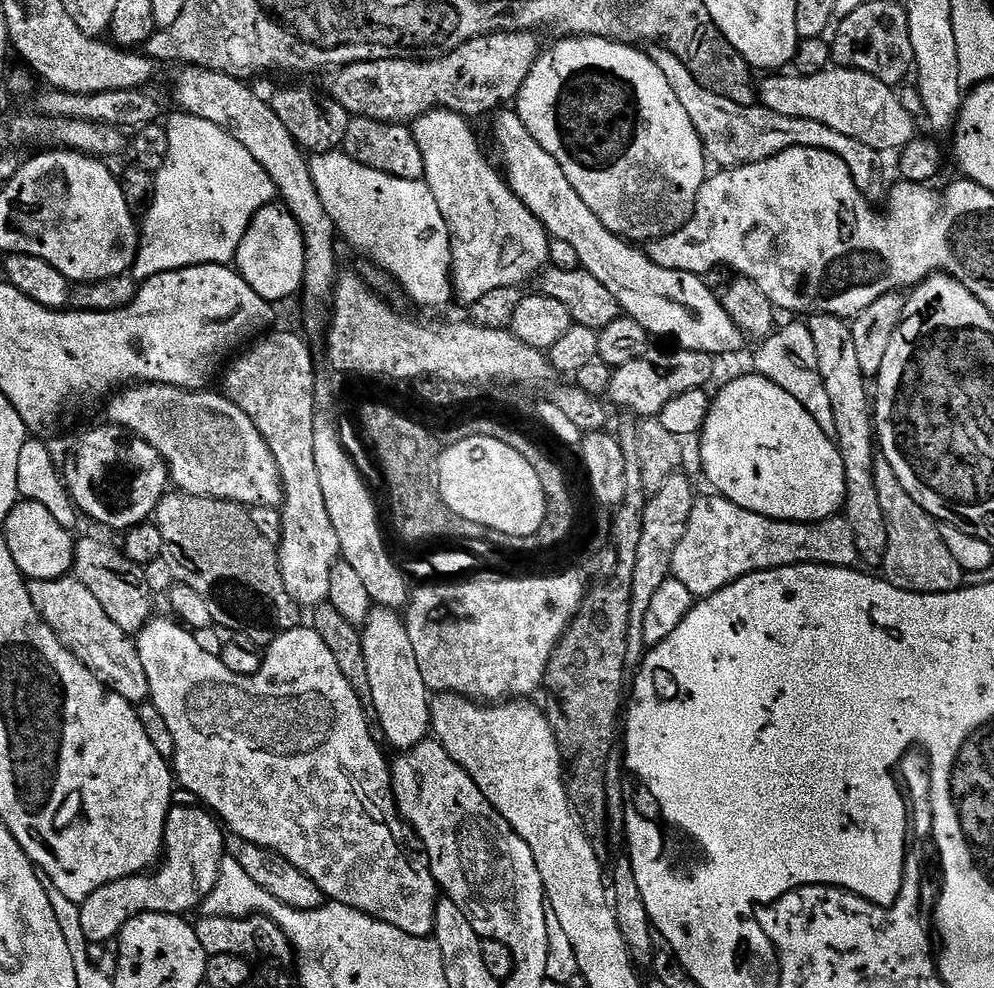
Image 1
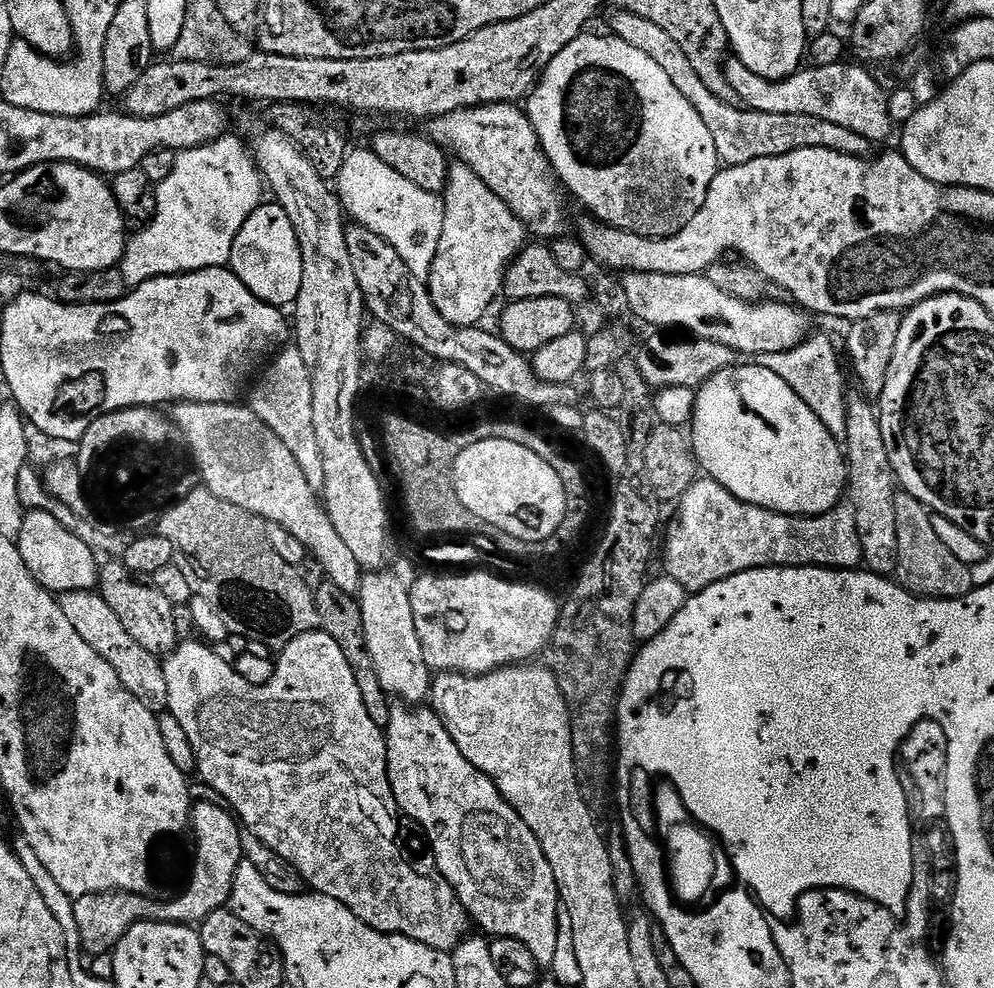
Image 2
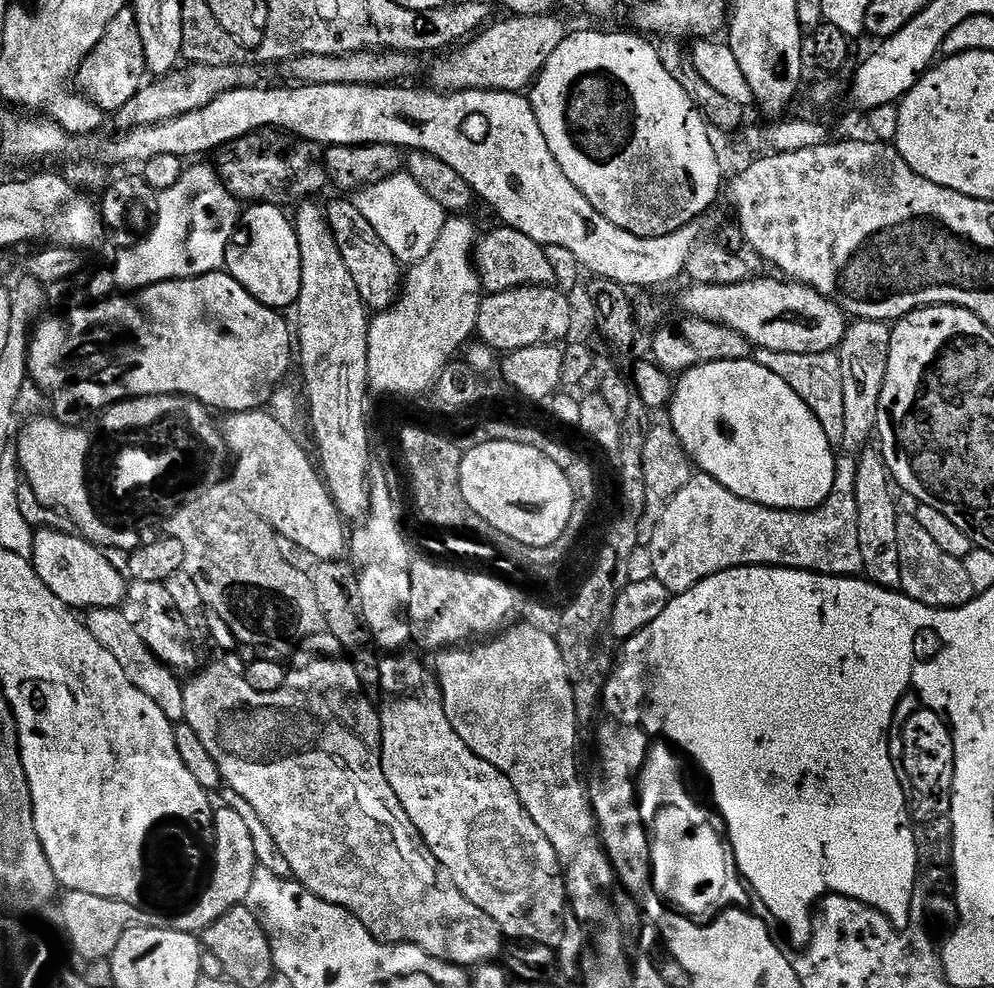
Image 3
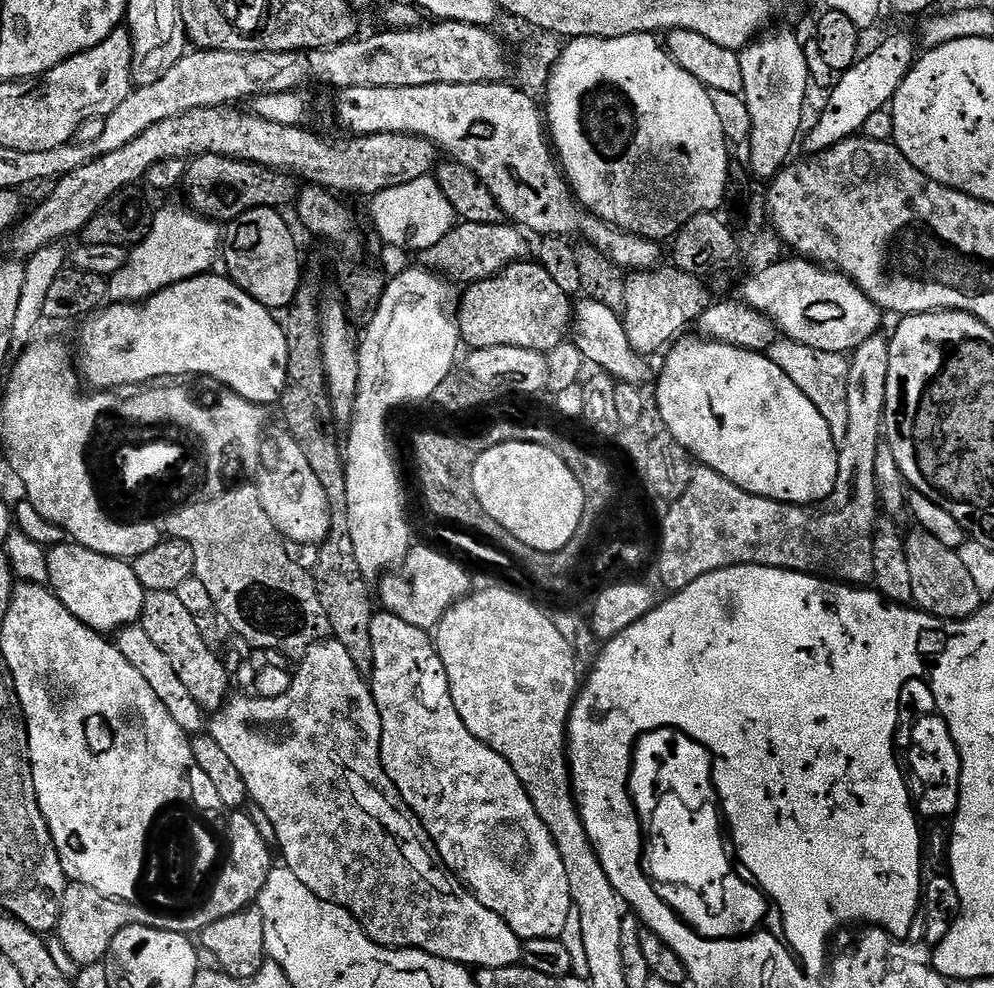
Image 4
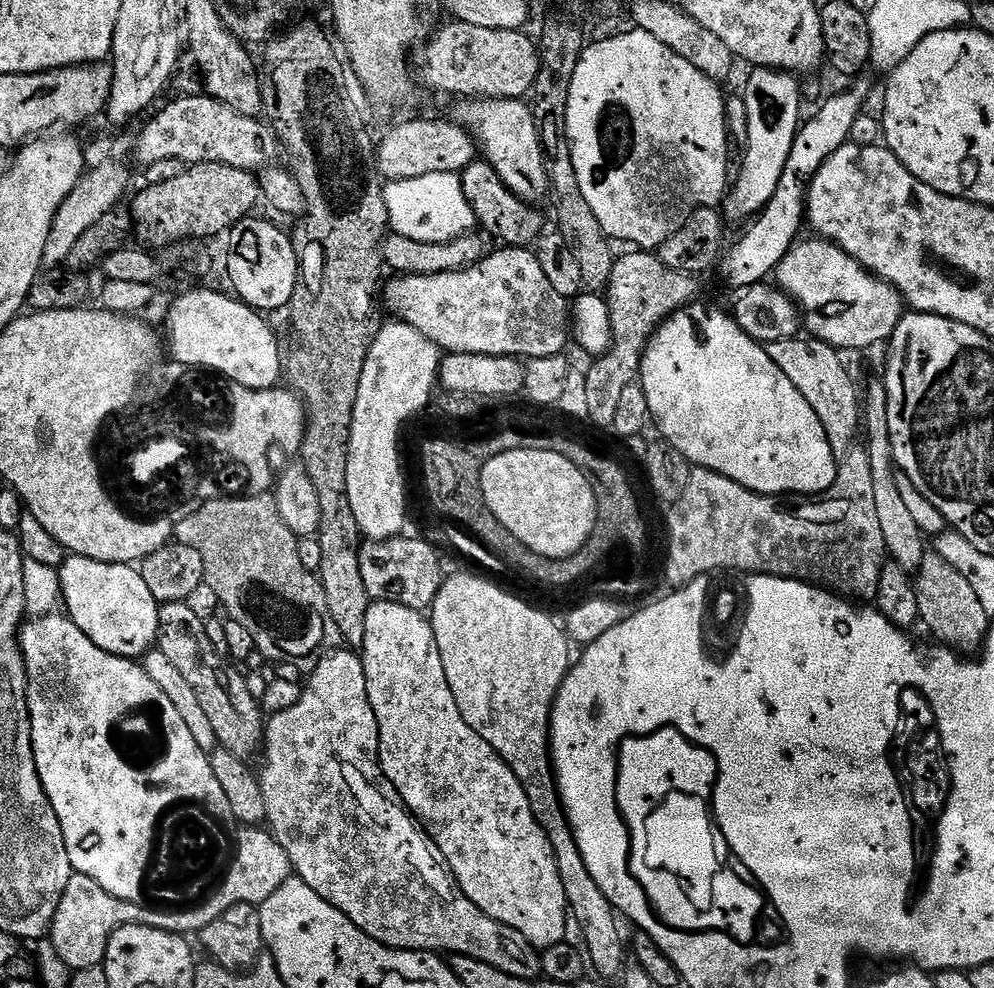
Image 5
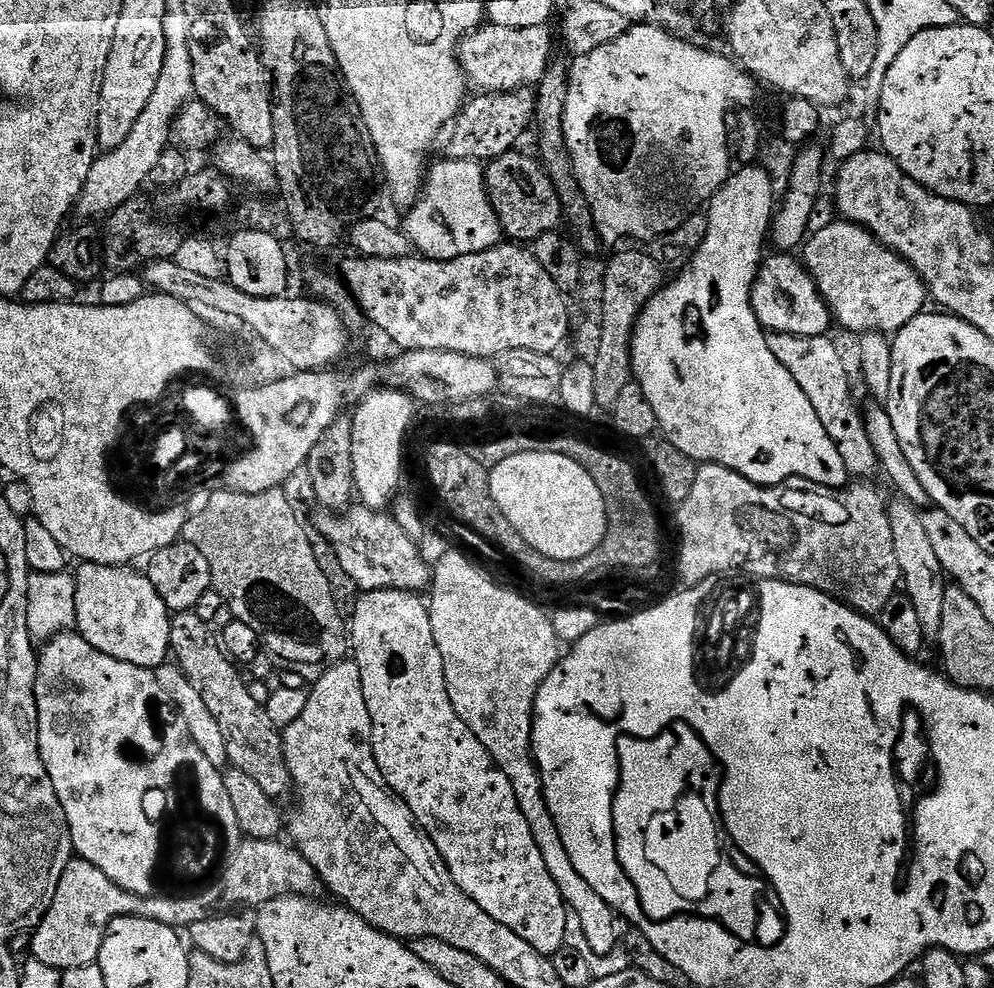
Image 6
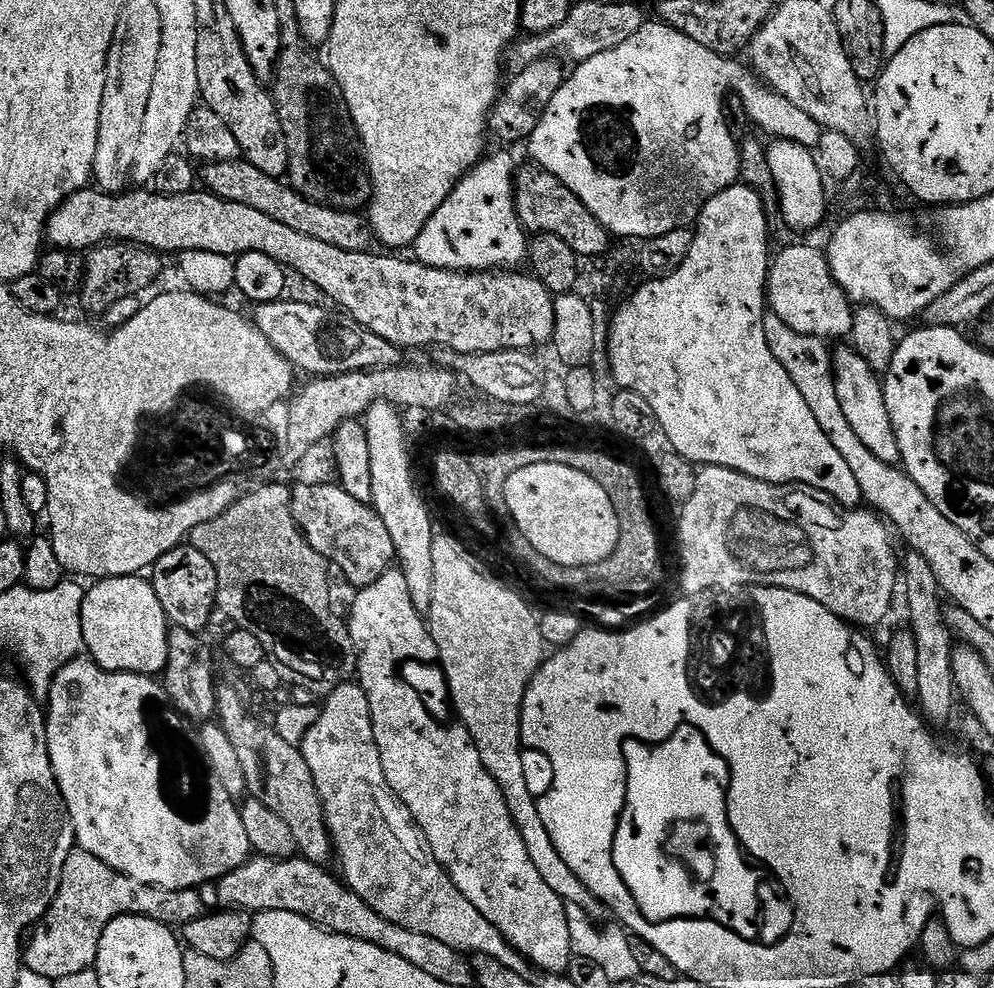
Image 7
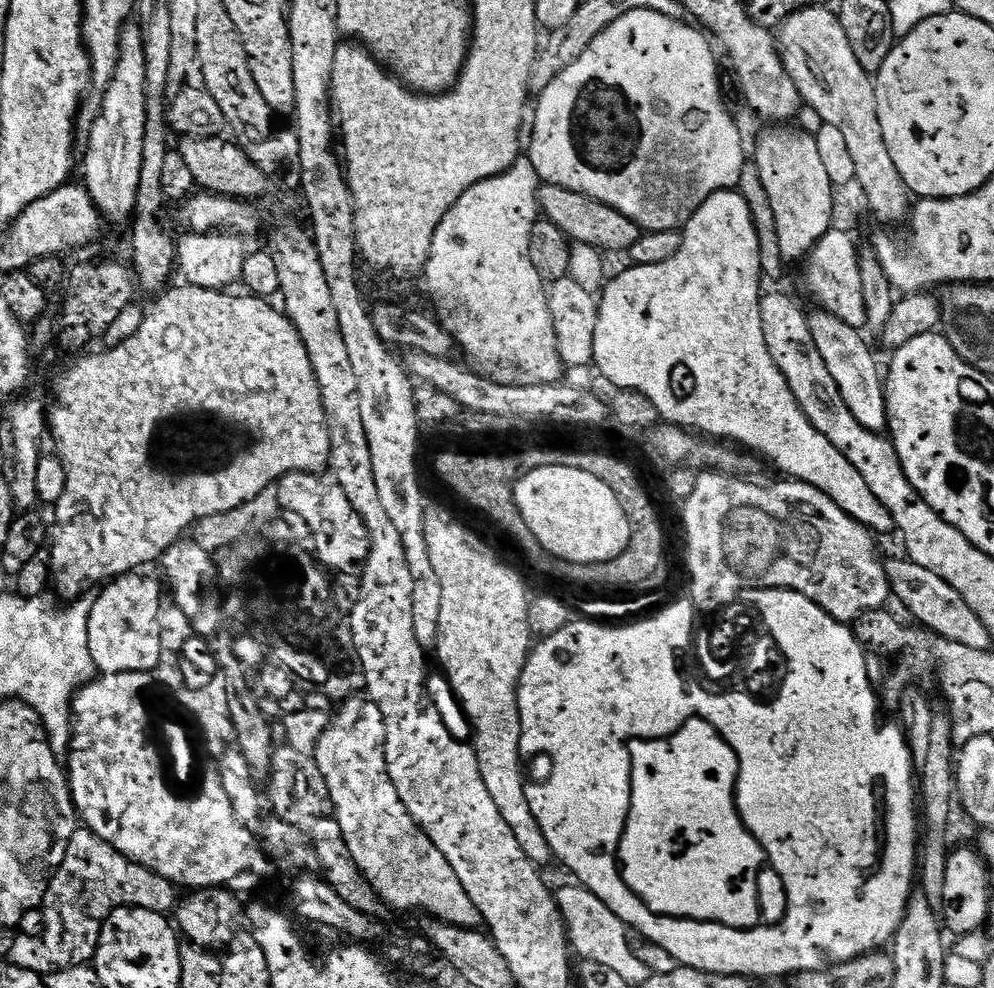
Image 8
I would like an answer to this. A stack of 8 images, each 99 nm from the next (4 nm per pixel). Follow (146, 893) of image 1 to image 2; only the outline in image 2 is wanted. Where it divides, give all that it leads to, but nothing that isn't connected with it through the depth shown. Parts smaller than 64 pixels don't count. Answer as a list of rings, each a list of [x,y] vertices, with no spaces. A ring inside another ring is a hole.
[[[200,804],[191,809],[190,828],[196,832],[196,852],[194,848],[194,863],[190,868],[190,879],[186,887],[171,900],[163,902],[159,900],[147,900],[145,896],[136,896],[132,892],[99,892],[89,896],[75,897],[72,909],[74,919],[78,924],[78,934],[81,935],[81,946],[89,957],[106,955],[111,953],[117,942],[131,930],[135,924],[142,923],[143,920],[156,920],[160,924],[186,924],[189,926],[199,925],[201,920],[205,920],[210,914],[221,911],[227,905],[232,893],[232,883],[236,877],[236,871],[241,860],[244,859],[242,842],[240,841],[241,825],[237,817],[233,815],[227,807],[216,804]]]

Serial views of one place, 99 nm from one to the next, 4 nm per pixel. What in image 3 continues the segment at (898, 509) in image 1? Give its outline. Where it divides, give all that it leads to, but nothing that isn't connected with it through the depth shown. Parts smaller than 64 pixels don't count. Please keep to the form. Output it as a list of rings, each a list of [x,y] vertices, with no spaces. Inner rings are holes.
[[[914,514],[898,515],[898,562],[902,566],[900,588],[905,596],[931,608],[961,608],[977,595],[966,574],[963,559],[946,554]]]

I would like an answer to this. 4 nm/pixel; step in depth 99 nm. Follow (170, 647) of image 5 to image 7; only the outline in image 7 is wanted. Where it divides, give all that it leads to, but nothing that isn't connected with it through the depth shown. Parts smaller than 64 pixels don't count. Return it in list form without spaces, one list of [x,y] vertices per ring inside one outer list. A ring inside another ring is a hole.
[[[217,687],[214,716],[220,728],[226,730],[226,738],[230,738],[234,751],[238,753],[242,774],[246,774],[247,791],[270,806],[270,810],[274,810],[274,814],[290,826],[290,834],[294,834],[294,842],[303,859],[327,865],[327,860],[331,861],[334,856],[332,836],[324,820],[324,803],[318,794],[314,774],[310,774],[310,766],[306,766],[306,758],[299,747],[281,738],[271,723],[263,724],[248,709],[247,702],[236,688]]]

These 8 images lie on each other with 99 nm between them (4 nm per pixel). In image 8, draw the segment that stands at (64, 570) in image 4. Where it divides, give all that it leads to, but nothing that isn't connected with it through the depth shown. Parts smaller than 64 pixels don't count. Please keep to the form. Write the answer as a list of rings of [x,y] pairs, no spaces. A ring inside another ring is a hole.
[[[144,574],[117,576],[107,581],[99,589],[90,610],[90,654],[101,673],[152,672],[159,669],[161,581],[140,575]]]

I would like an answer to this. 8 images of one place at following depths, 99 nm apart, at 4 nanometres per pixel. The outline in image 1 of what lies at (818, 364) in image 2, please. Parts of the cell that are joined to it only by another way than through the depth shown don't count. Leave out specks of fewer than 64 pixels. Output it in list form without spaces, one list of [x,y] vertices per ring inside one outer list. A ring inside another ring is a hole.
[[[807,323],[788,324],[782,328],[773,331],[772,335],[757,347],[760,349],[755,350],[755,371],[770,382],[782,386],[782,390],[786,390],[790,398],[798,398],[798,402],[802,402],[802,406],[811,416],[824,422],[831,421],[830,394],[826,394],[826,386],[818,370],[818,354],[814,350],[814,338],[810,338]]]

